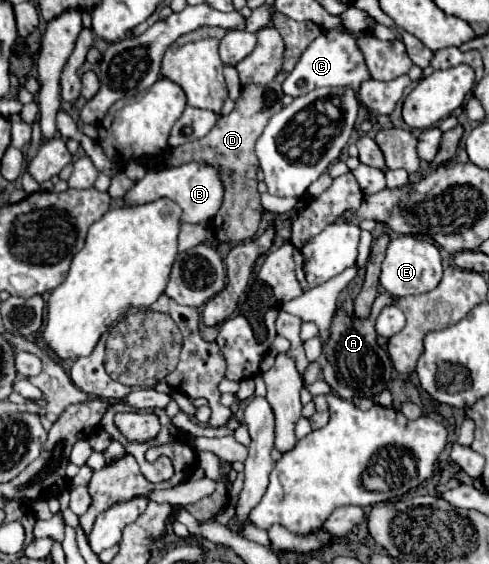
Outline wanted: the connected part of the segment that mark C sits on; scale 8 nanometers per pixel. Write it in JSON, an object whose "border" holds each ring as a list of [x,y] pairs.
{"border":[[[341,29],[323,31],[301,55],[295,69],[283,81],[283,93],[291,97],[305,95],[315,87],[333,87],[333,85],[349,85],[357,91],[361,79],[367,77],[365,59],[361,59],[361,51],[357,51],[355,39],[351,33],[341,33]]]}

